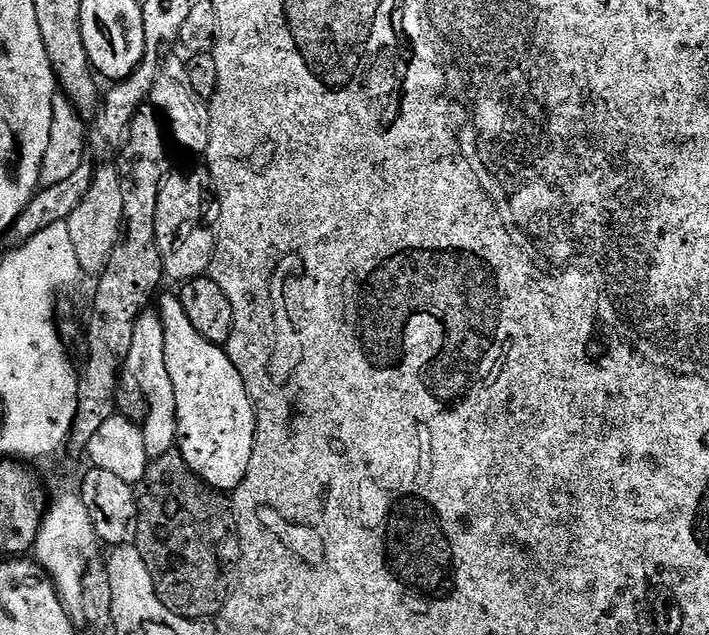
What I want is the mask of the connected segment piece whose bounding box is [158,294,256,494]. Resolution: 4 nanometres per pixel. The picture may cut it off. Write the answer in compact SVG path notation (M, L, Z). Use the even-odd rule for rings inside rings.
M179 295L159 297L158 315L164 327L166 370L174 386L178 451L200 480L218 492L231 494L246 478L256 445L256 412L242 382L242 374L230 362L227 351L212 344L186 318Z

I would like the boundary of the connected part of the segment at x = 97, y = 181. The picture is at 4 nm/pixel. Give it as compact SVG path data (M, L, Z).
M100 166L95 169L89 192L82 198L81 204L66 223L70 242L74 242L74 254L80 263L81 273L103 272L114 246L122 239L122 229L125 227L119 167L101 168Z

